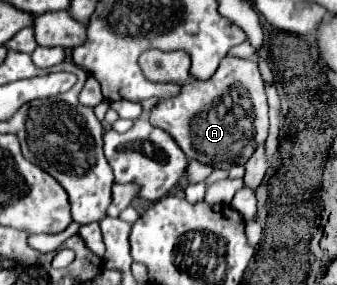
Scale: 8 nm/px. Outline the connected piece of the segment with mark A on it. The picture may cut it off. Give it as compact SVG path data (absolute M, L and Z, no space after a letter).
M147 49L145 55L139 57L139 67L149 81L176 83L181 87L177 97L161 99L151 109L149 121L167 131L189 159L207 163L215 169L231 169L233 165L247 163L255 147L265 141L269 129L267 95L257 63L251 59L225 57L215 75L207 81L193 79L189 75L190 64L189 55L181 50L165 52Z

